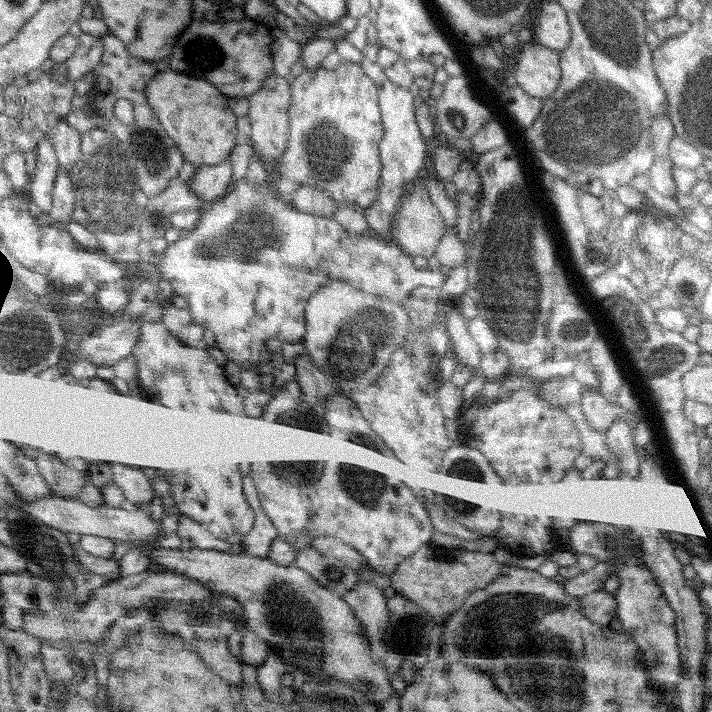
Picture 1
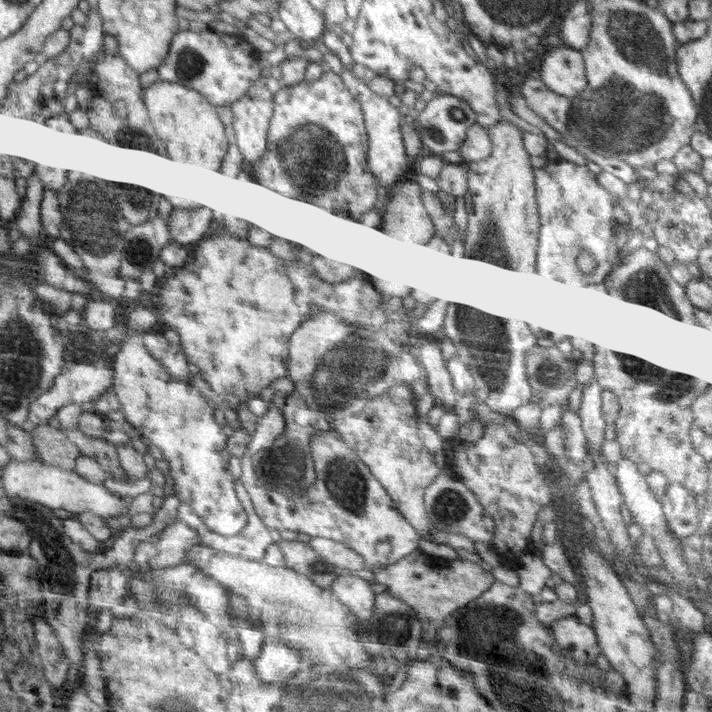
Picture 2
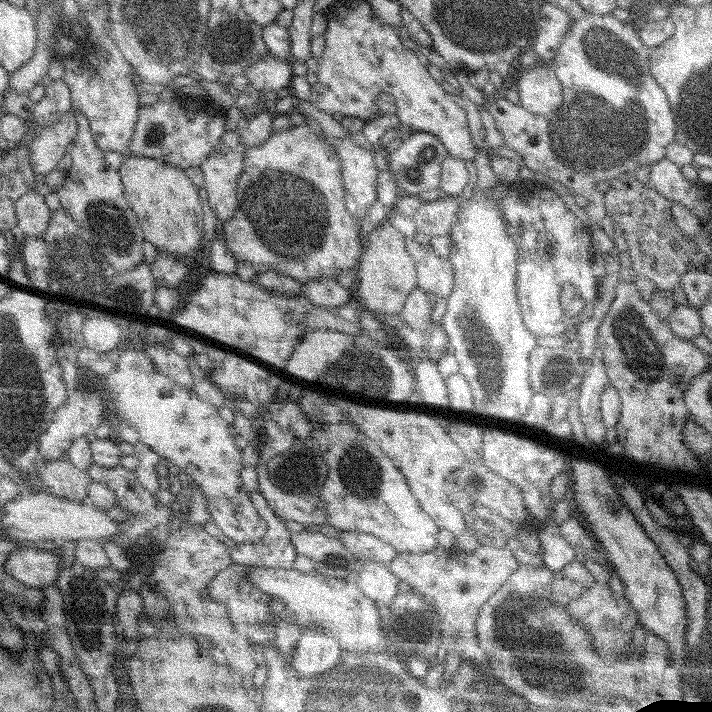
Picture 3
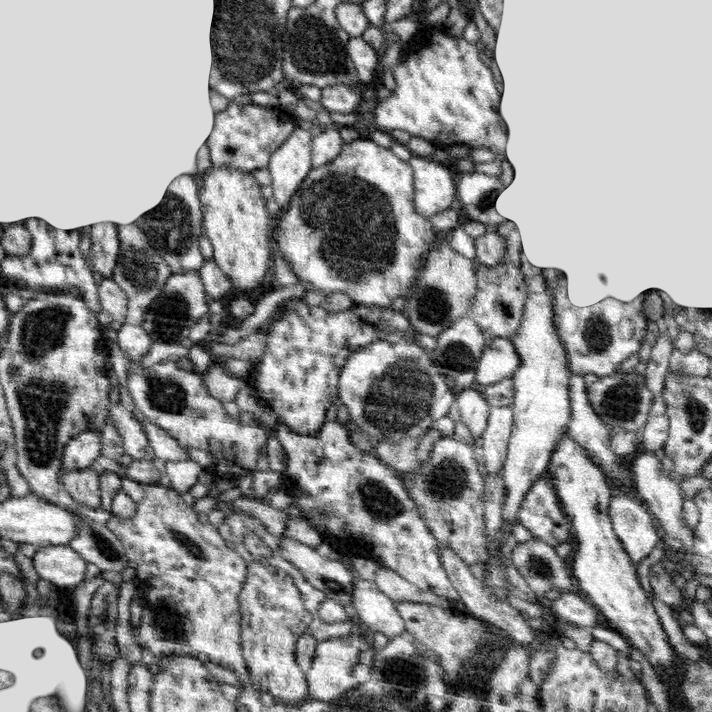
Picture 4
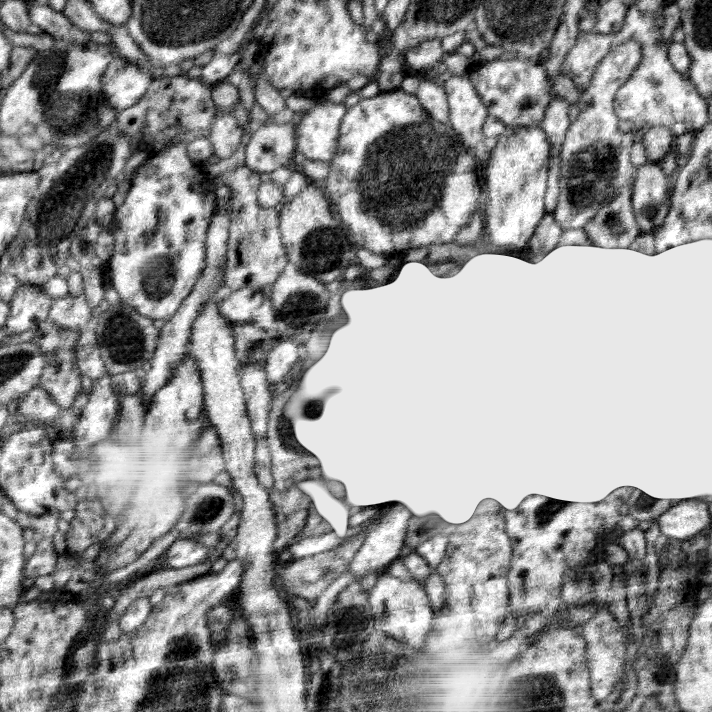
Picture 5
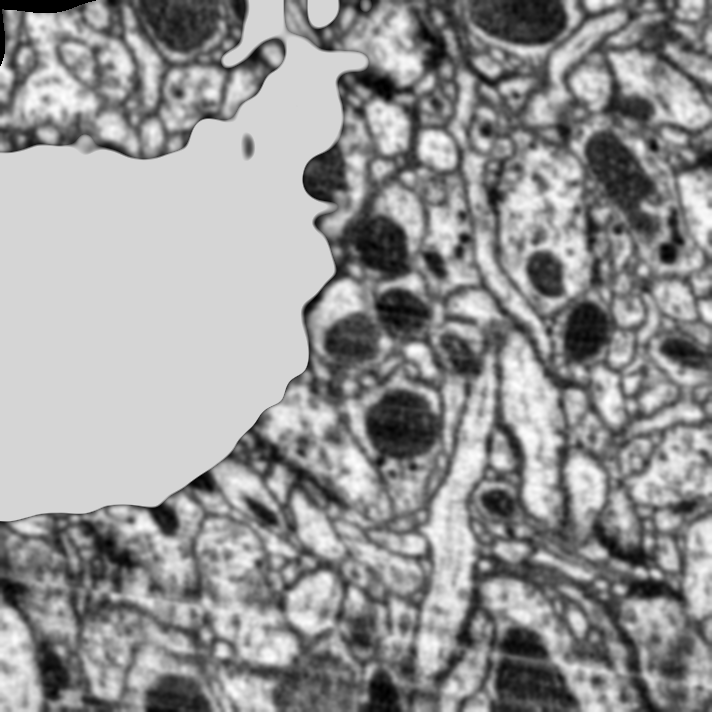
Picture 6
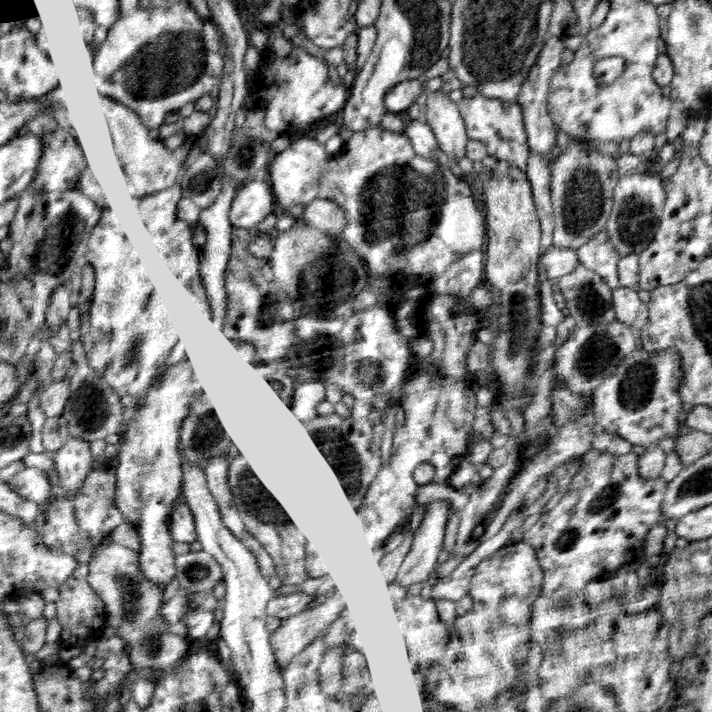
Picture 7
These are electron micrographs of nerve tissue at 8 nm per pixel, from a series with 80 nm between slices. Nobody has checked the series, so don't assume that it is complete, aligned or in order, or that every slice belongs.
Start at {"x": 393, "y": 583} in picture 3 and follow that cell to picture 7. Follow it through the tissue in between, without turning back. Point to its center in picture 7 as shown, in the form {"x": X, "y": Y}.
{"x": 418, "y": 566}

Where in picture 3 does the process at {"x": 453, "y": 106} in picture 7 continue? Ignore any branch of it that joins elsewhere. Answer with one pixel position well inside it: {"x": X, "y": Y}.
{"x": 222, "y": 170}

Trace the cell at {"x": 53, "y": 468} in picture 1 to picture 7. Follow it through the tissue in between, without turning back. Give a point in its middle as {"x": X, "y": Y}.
{"x": 690, "y": 448}

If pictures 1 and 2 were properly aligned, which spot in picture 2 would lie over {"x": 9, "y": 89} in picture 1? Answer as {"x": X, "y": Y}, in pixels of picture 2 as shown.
{"x": 8, "y": 83}

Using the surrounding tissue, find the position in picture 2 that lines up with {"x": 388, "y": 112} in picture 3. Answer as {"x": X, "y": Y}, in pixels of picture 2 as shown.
{"x": 418, "y": 75}

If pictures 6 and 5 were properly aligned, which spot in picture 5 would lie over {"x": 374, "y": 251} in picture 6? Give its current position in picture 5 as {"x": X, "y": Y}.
{"x": 332, "y": 253}

